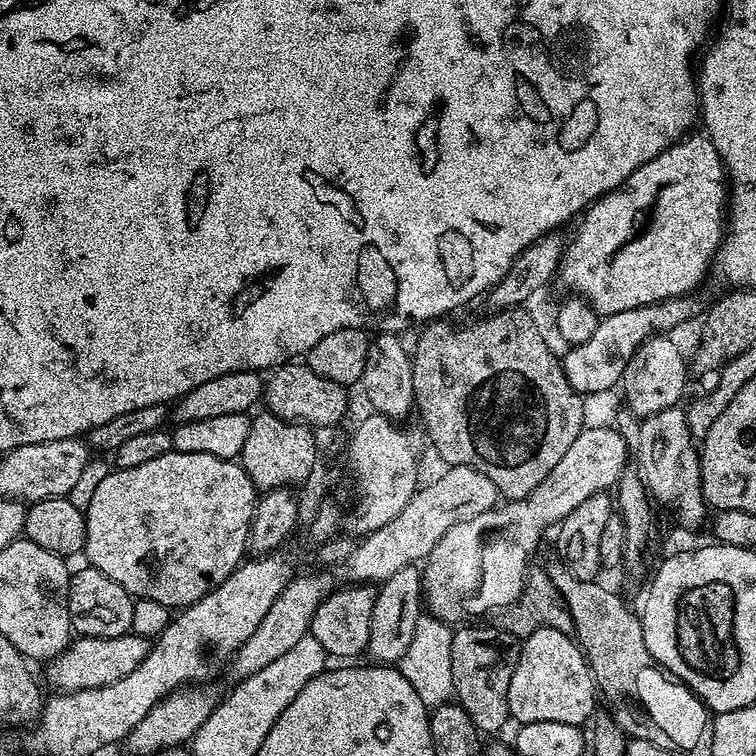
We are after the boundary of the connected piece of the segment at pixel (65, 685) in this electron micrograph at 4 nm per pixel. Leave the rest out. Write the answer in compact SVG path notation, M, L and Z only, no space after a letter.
M81 636L73 639L64 652L51 659L47 665L48 680L53 684L53 689L59 690L61 693L77 692L78 690L88 690L97 688L98 686L106 686L118 682L118 678L126 678L126 674L130 674L130 670L134 670L146 658L150 642L141 636L119 636L118 638L90 638L89 636Z

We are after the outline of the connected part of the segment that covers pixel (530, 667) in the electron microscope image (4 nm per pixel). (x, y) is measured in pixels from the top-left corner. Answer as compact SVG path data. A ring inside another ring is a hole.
M543 628L523 637L508 695L508 715L517 725L530 722L583 725L597 711L596 698L598 689L592 670L579 643L569 633Z

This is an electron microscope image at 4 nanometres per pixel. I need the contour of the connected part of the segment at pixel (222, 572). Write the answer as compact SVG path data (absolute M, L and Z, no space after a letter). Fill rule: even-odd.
M173 450L162 454L162 458L153 458L150 462L145 462L142 466L116 468L109 471L106 478L102 478L98 490L94 490L94 498L90 498L90 506L84 512L86 538L83 555L88 556L87 563L91 567L102 570L106 578L114 578L114 582L118 582L118 586L125 588L133 598L162 602L162 606L170 610L183 610L198 602L210 589L217 588L223 580L230 578L230 574L236 568L240 567L248 552L248 531L252 526L252 519L256 516L257 499L258 490L250 482L244 465L236 460L214 458L214 454L186 454Z

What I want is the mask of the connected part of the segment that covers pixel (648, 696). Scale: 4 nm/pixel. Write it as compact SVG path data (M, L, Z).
M659 666L651 667L637 667L635 669L637 680L634 685L634 696L640 699L640 704L644 707L645 714L652 719L653 726L669 740L667 743L673 749L675 749L674 747L698 747L700 739L703 736L705 739L710 728L709 709L687 684L681 684L679 680L673 678Z

